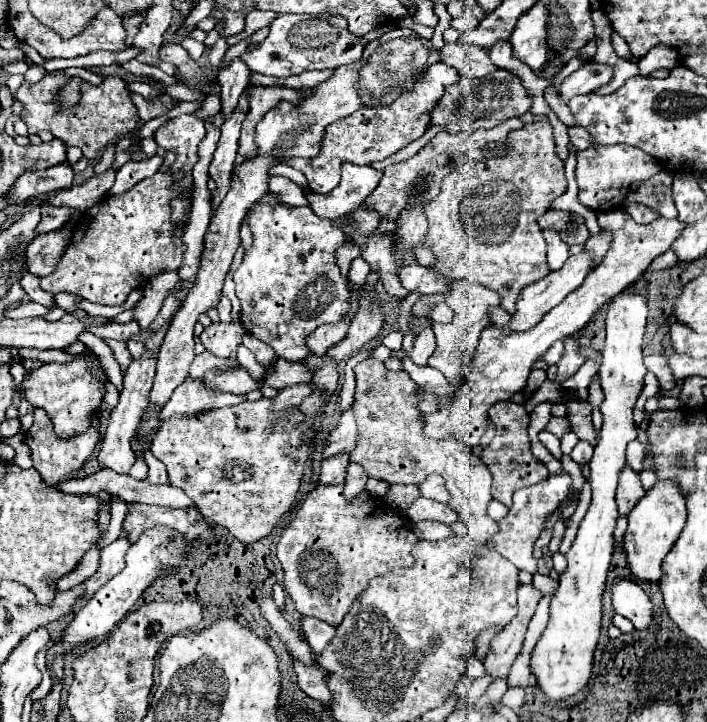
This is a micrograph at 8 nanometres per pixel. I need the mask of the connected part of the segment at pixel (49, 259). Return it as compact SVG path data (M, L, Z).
M77 216L67 222L67 228L39 236L27 246L27 272L43 278L55 270L55 264L63 256L63 248L67 248L69 244L67 238L71 238L75 220Z

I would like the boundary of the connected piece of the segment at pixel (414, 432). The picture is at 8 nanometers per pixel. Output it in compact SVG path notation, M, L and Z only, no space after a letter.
M367 358L361 364L355 366L355 402L353 402L353 412L355 420L359 426L359 438L355 448L351 450L349 458L355 464L361 464L365 472L377 480L385 480L391 484L417 484L423 482L425 476L429 474L439 474L445 478L447 492L451 494L449 506L459 514L459 520L467 526L469 538L475 546L471 546L471 558L479 558L481 550L487 546L487 540L497 532L497 522L487 516L487 504L491 502L491 472L489 468L481 462L481 458L473 456L467 446L463 446L459 440L447 438L447 440L425 440L423 436L423 412L419 410L419 398L415 396L417 384L409 378L405 370L387 370L383 362L375 358Z

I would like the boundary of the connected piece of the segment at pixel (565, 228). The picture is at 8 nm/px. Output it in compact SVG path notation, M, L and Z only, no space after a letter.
M549 210L539 218L541 228L555 228L561 234L561 240L569 246L583 244L589 240L589 230L585 226L585 220L579 214L573 212L557 212Z

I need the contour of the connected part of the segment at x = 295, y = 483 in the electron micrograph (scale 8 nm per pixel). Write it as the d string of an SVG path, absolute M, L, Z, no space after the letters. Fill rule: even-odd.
M297 384L285 390L279 390L277 398L266 399L245 404L215 408L209 412L201 412L197 416L187 414L173 414L169 416L157 430L157 434L151 440L151 452L157 460L161 460L169 474L169 484L175 488L181 488L201 510L203 518L225 526L237 540L241 542L257 542L271 534L279 522L279 518L291 508L295 502L295 494L301 484L305 460L309 456L309 444L301 440L301 434L305 430L305 424L293 430L293 426L287 420L287 408L299 406L303 398L311 394L309 384ZM273 414L279 414L283 422L275 424L275 434L269 430L269 420Z

